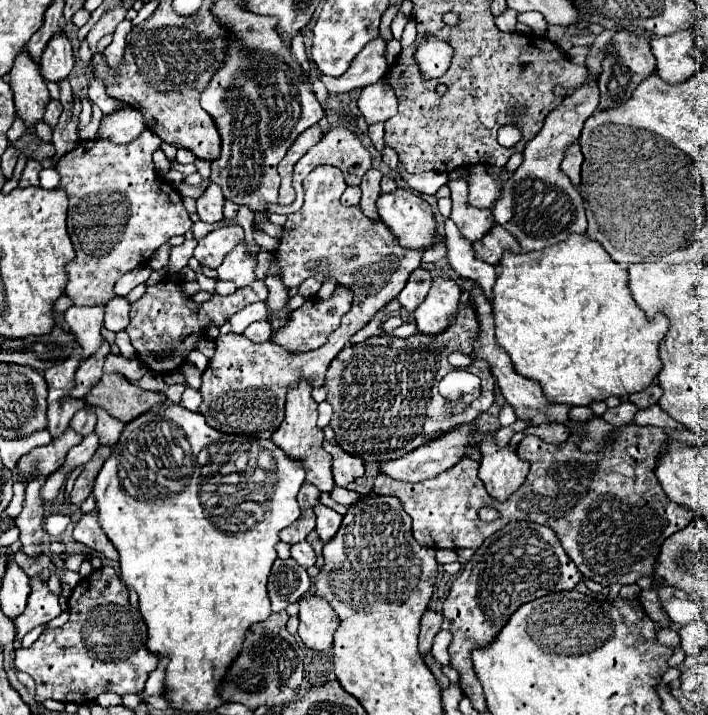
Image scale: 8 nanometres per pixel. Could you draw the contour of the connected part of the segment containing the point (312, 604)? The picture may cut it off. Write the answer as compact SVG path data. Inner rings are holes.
M305 595L299 599L299 605L299 637L305 647L323 653L331 651L333 633L339 627L337 613L317 595Z

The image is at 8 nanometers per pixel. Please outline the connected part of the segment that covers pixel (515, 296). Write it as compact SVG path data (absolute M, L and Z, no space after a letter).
M571 235L571 239L545 247L543 251L531 251L531 253L511 253L505 251L499 265L497 265L497 281L493 285L493 319L495 319L495 341L501 349L505 349L517 369L517 373L539 381L543 393L551 403L567 403L571 407L575 405L589 405L591 401L605 401L607 397L615 395L631 395L635 391L641 391L653 383L657 373L661 371L661 361L659 361L659 343L663 335L669 329L669 319L665 315L655 315L655 319L647 319L647 315L639 309L639 305L633 301L631 291L627 287L627 271L619 263L599 247L593 239L587 239L587 235Z

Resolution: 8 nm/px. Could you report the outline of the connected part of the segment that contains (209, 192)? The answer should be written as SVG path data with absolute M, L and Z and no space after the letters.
M211 183L203 195L197 199L197 215L205 223L215 223L223 219L223 193L219 191L219 185Z

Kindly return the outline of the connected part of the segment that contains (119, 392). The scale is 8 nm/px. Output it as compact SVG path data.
M105 373L99 383L85 395L85 403L95 407L105 407L107 413L117 417L123 423L129 423L139 417L143 411L149 411L155 403L163 403L165 395L143 391L137 385L129 383L121 373Z

